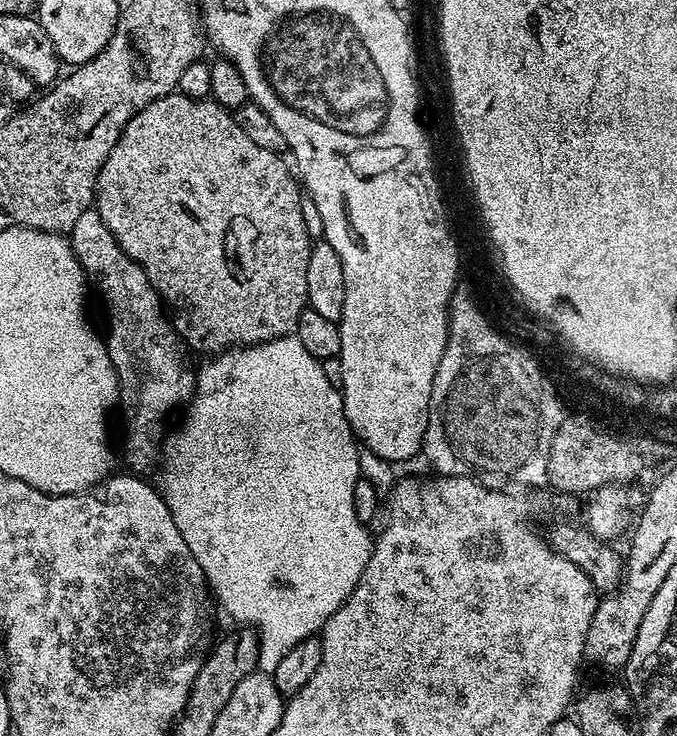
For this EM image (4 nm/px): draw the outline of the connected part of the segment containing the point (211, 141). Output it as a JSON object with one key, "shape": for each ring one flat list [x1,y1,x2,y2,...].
{"shape":[[179,94,163,96,150,106,146,106,122,130,118,142,114,142,114,150,106,158,102,170,96,179,96,194,94,197,95,211,99,212,102,222,114,234,118,246,139,264,148,281,166,305,174,327,181,337,184,336,196,348,201,348,208,354,219,354,233,346,251,346,275,340,278,336,295,333,298,318,308,307,306,294,306,262,310,262,310,250,313,240,308,237,306,222,302,222,301,185,294,175,293,169,284,165,283,155,262,150,238,126,235,115,221,107,215,100,195,100]]}

